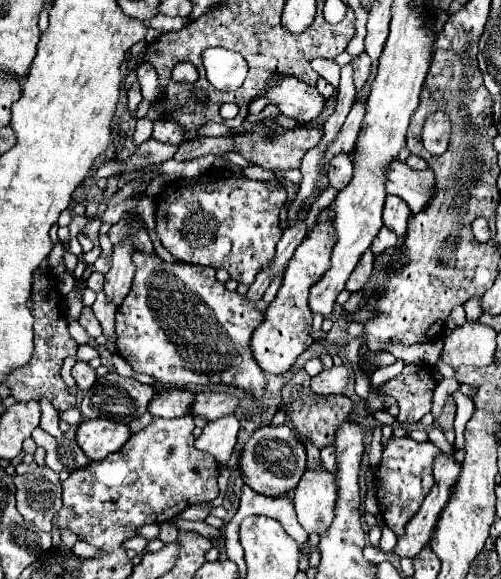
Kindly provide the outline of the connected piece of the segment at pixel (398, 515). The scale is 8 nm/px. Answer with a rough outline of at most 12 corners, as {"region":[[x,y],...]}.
{"region":[[391,437],[375,473],[385,525],[405,523],[433,487],[439,447]]}

